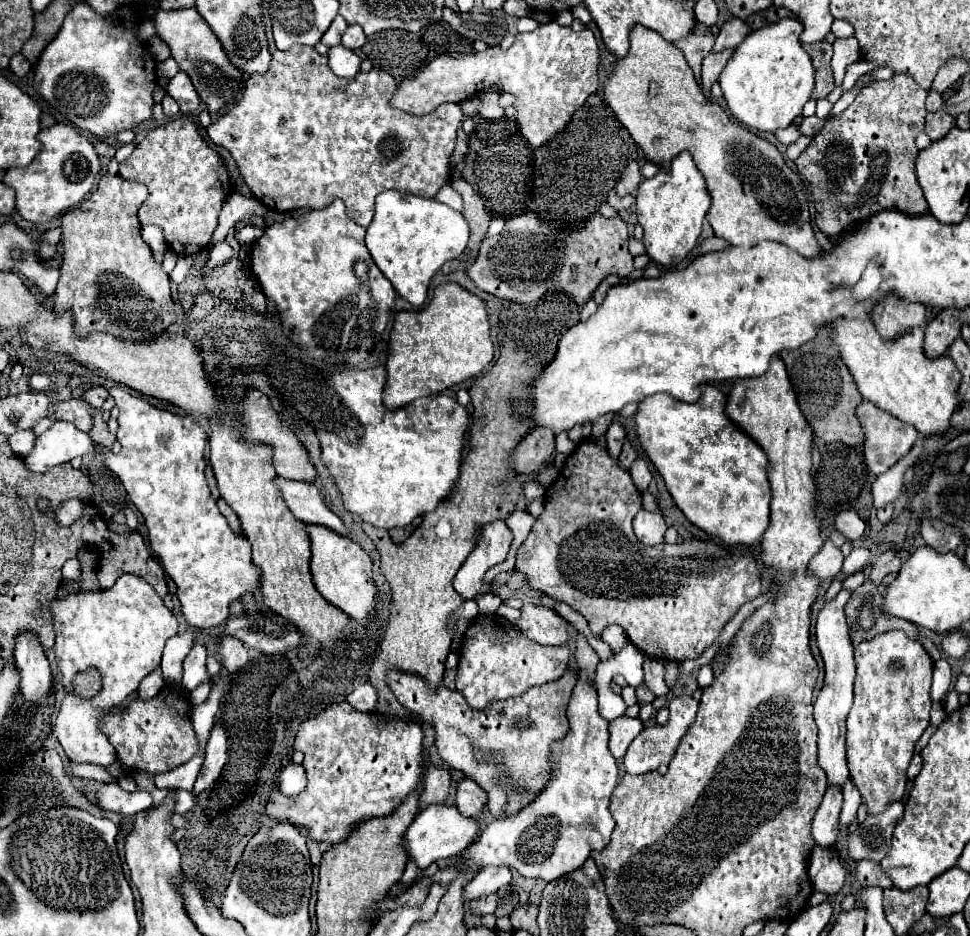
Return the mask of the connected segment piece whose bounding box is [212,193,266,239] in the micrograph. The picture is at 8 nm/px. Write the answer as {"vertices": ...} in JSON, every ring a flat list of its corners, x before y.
{"vertices":[[240,193,230,195,220,211,220,221,218,221,218,229,214,231,212,239,226,239,228,231,234,229,240,221,244,221,246,217,252,215,266,215,266,207,254,199,254,197,244,197]]}

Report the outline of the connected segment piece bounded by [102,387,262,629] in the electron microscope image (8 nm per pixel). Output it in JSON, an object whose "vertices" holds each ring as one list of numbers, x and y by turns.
{"vertices":[[112,387,110,395,114,397,116,407,120,411,116,437,122,445,122,451,118,455,112,455,108,449,102,449,103,463,120,477,122,485,128,491,130,501,142,513,144,523,148,527,152,555,162,563,164,571,176,583,178,589,176,595,182,603,182,613,188,625,200,629,222,625,228,617,228,605,232,601,240,599,244,593,260,591,262,573,252,561,248,537,238,535,230,529,226,517,218,511,218,505,210,495,204,477,204,467,206,467,204,449,208,435,192,415,178,415,172,413,170,409,155,407,142,397,130,395,122,387]]}

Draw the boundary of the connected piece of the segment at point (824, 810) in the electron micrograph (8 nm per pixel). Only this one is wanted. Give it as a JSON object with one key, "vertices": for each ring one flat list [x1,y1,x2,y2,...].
{"vertices":[[828,787,812,821,812,839,818,847,832,847,836,843,840,807,842,807,842,791]]}

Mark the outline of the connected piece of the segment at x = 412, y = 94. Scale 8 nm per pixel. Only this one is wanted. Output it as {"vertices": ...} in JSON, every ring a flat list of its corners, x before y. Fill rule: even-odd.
{"vertices":[[550,21,530,33,518,33,508,51,488,47,484,53,444,53,432,59,416,77,402,79,392,105,412,115,426,115,442,103,460,103,494,85,518,97,514,103,516,120,526,141,532,147,546,145,570,123,576,109,598,89,598,45,594,33,590,29,576,33,570,27]]}

